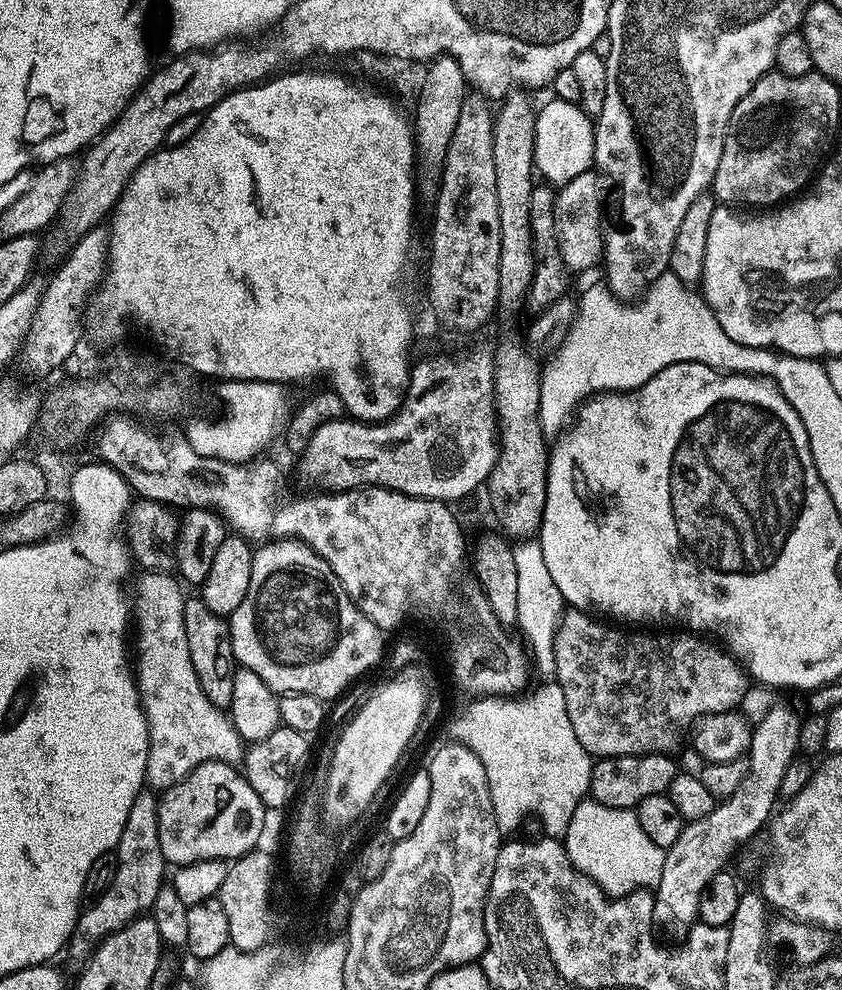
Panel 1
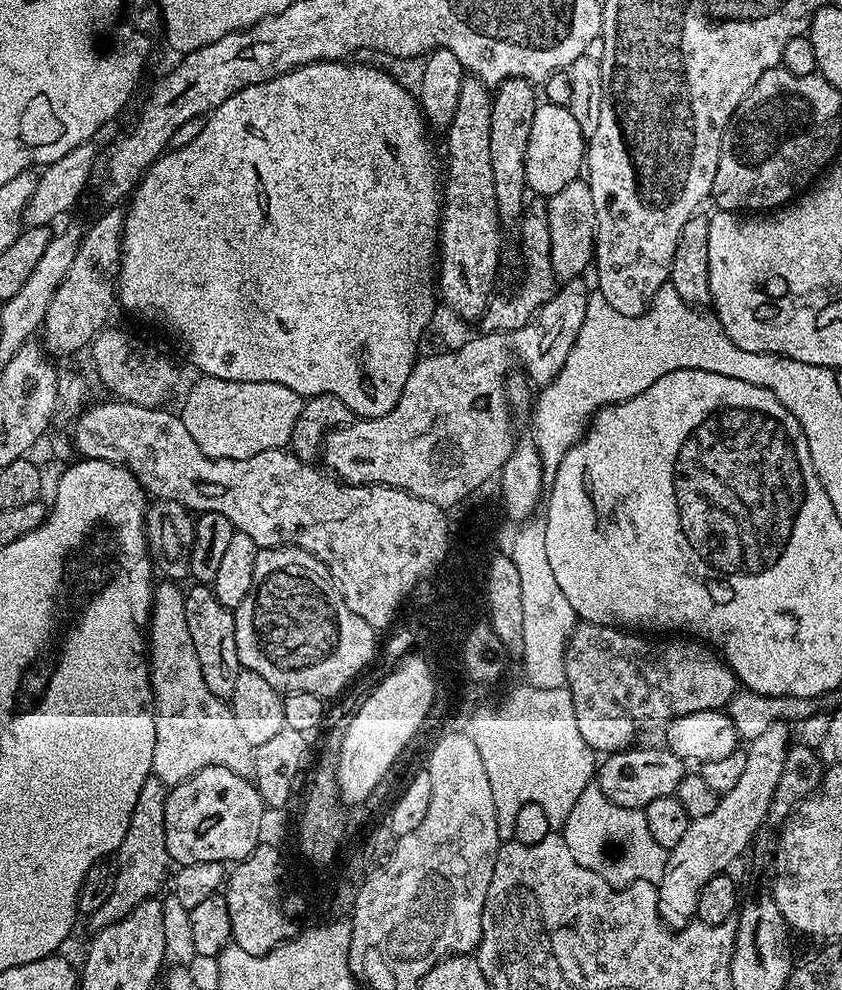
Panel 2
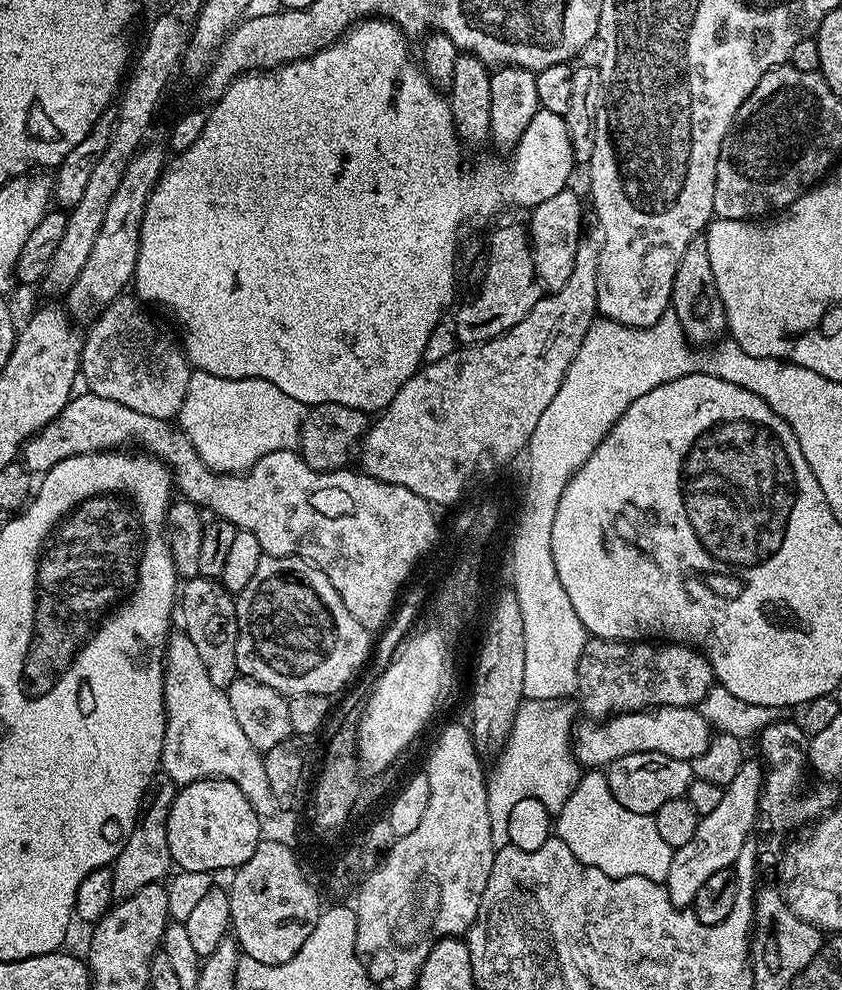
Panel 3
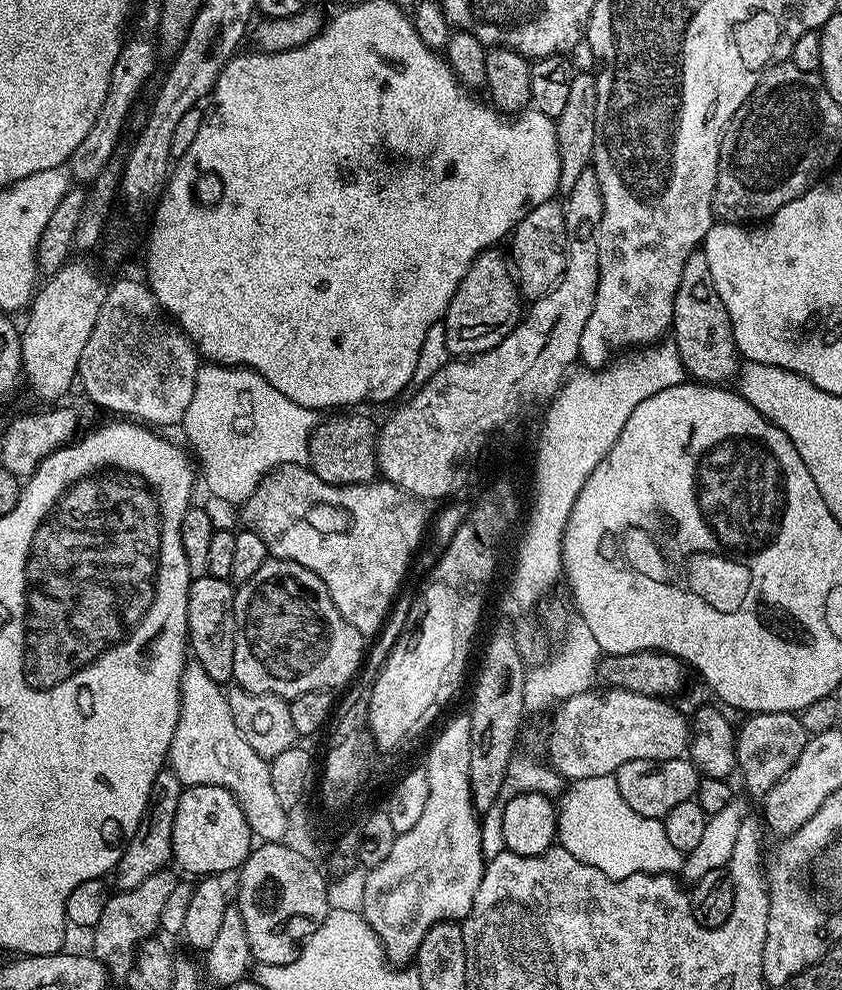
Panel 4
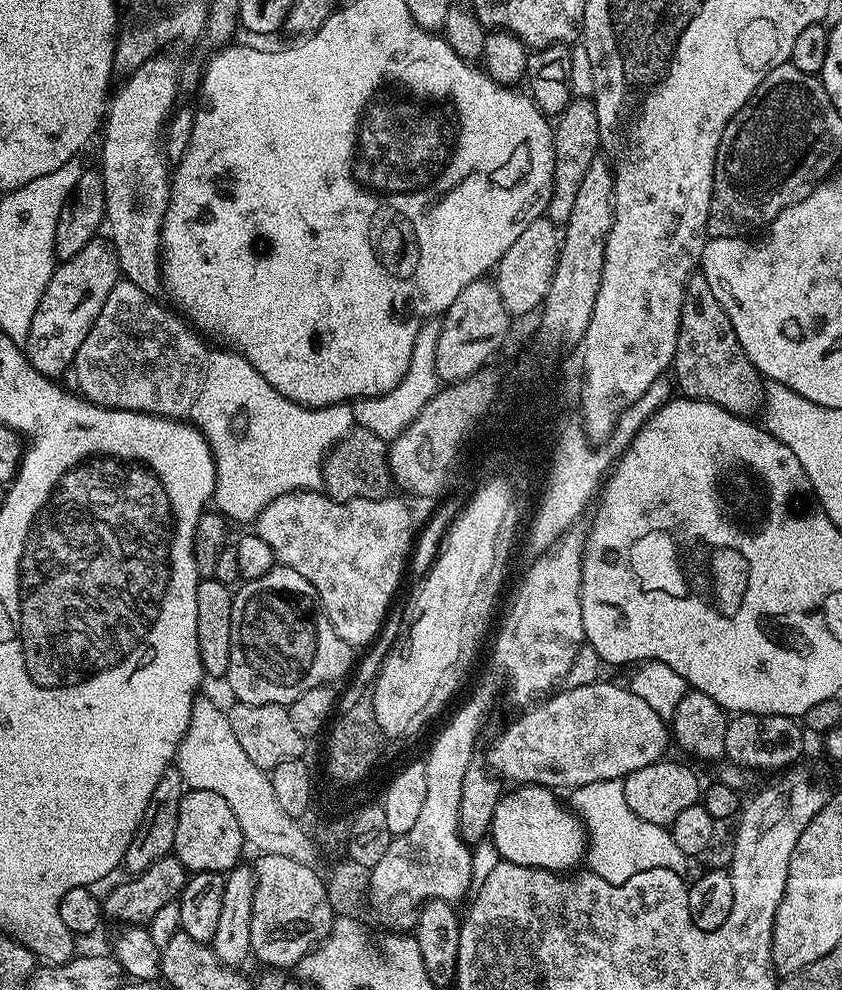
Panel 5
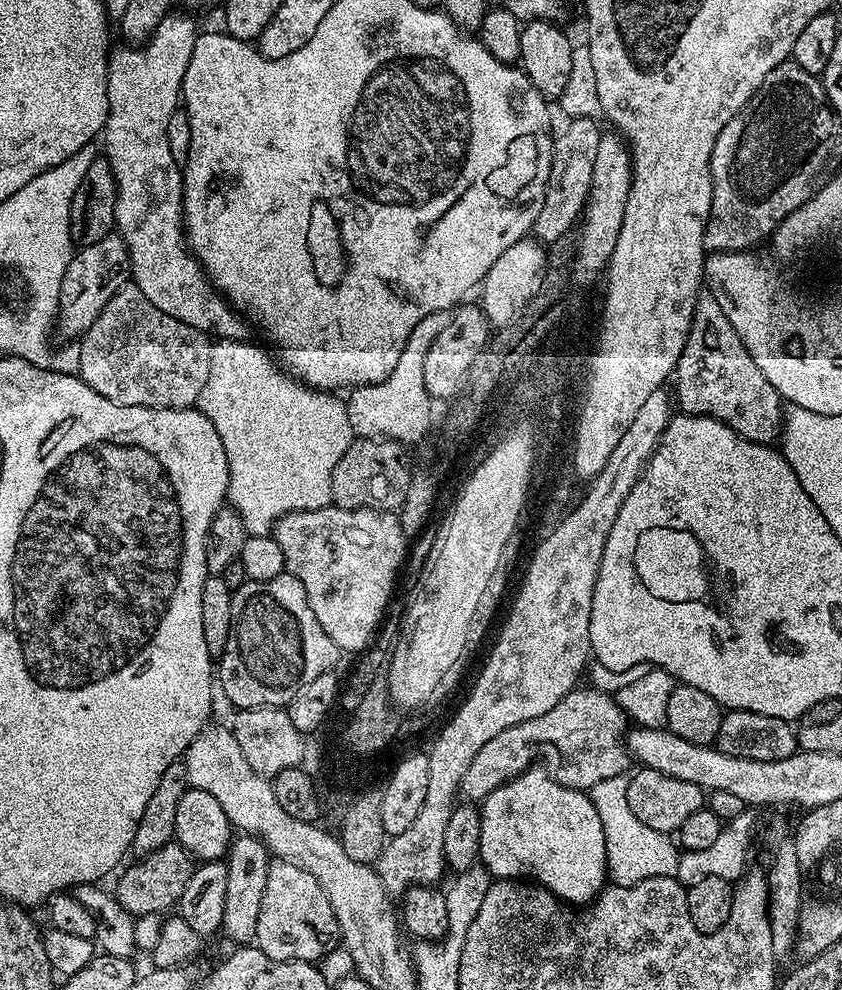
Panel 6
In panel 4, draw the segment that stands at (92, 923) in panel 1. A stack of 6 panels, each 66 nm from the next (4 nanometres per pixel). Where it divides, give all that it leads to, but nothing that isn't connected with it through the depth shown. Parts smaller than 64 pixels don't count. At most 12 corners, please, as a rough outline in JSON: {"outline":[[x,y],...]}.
{"outline":[[154,778],[148,809],[124,846],[114,877],[134,890],[172,860],[174,814],[185,785]]}

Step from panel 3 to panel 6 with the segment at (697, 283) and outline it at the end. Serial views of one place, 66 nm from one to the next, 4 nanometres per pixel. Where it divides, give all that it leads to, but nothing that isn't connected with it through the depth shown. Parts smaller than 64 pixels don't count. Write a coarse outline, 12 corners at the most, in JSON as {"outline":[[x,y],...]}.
{"outline":[[696,294],[676,363],[681,413],[771,445],[778,390],[718,298]]}

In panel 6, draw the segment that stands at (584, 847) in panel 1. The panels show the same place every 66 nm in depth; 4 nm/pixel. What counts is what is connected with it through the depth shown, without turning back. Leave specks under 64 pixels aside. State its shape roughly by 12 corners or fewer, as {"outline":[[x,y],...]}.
{"outline":[[628,776],[590,790],[611,883],[675,877],[681,853],[626,802]]}

